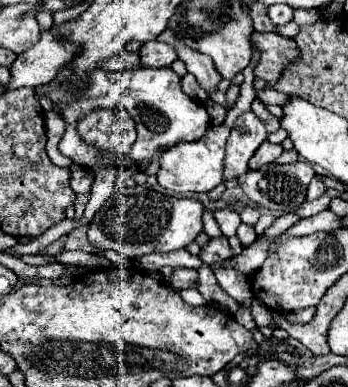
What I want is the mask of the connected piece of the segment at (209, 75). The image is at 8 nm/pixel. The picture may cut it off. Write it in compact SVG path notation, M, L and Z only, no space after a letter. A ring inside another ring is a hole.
M172 30L162 32L158 38L160 38L160 40L164 40L164 42L168 42L168 44L176 50L178 58L186 64L188 72L196 76L198 84L200 84L206 92L210 92L210 94L212 94L212 92L216 92L216 90L218 90L218 84L220 84L220 80L222 80L222 78L220 78L220 72L214 68L212 58L208 58L206 54L196 52L196 50L192 50L192 48L184 46L184 44L180 44Z

